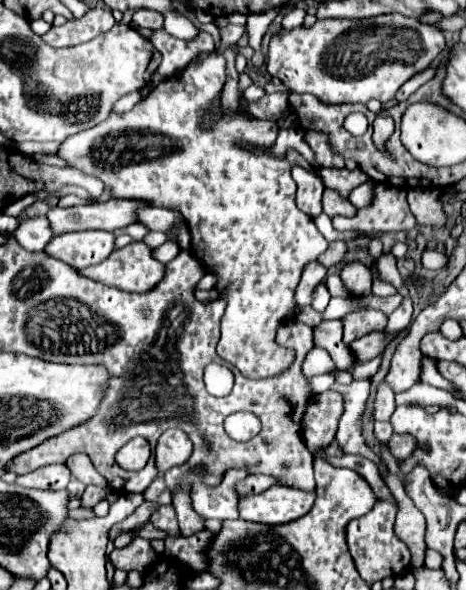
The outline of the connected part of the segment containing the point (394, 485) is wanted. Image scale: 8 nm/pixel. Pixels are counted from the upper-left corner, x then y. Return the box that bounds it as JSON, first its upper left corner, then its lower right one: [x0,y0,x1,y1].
[386,472,425,567]

